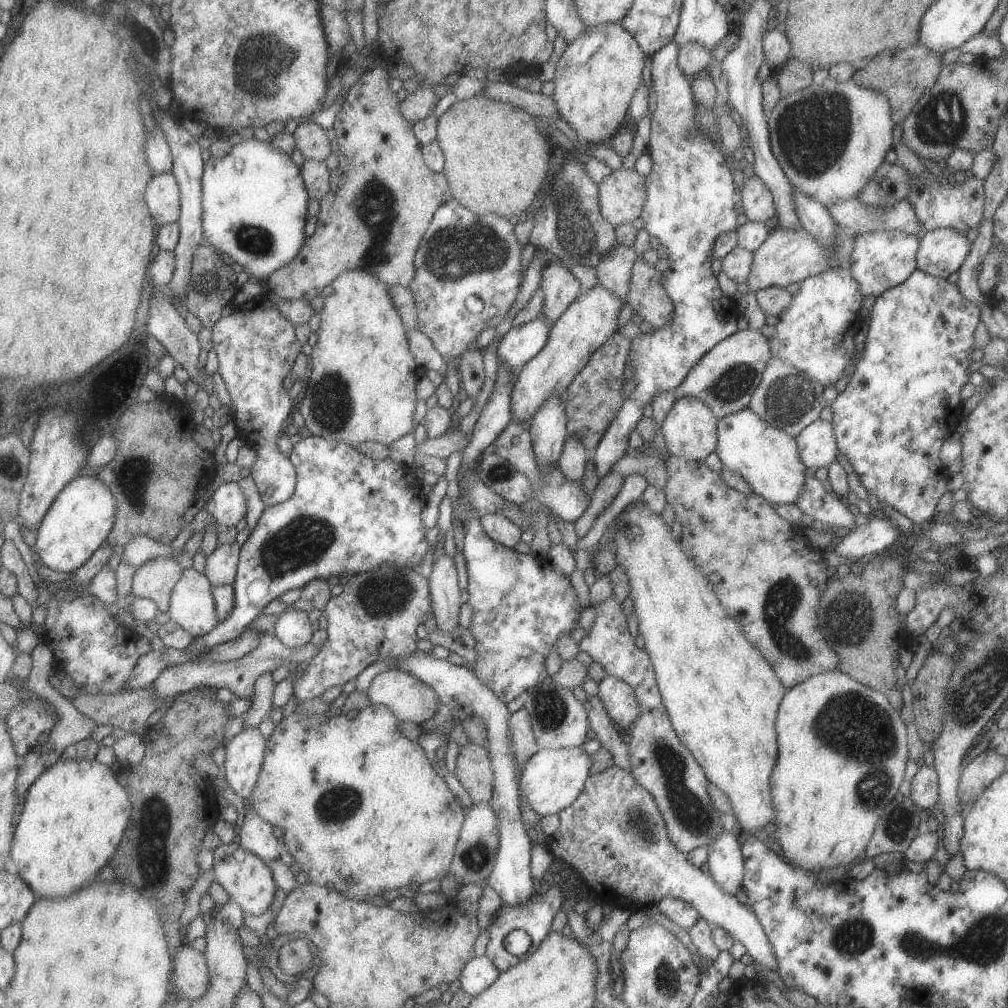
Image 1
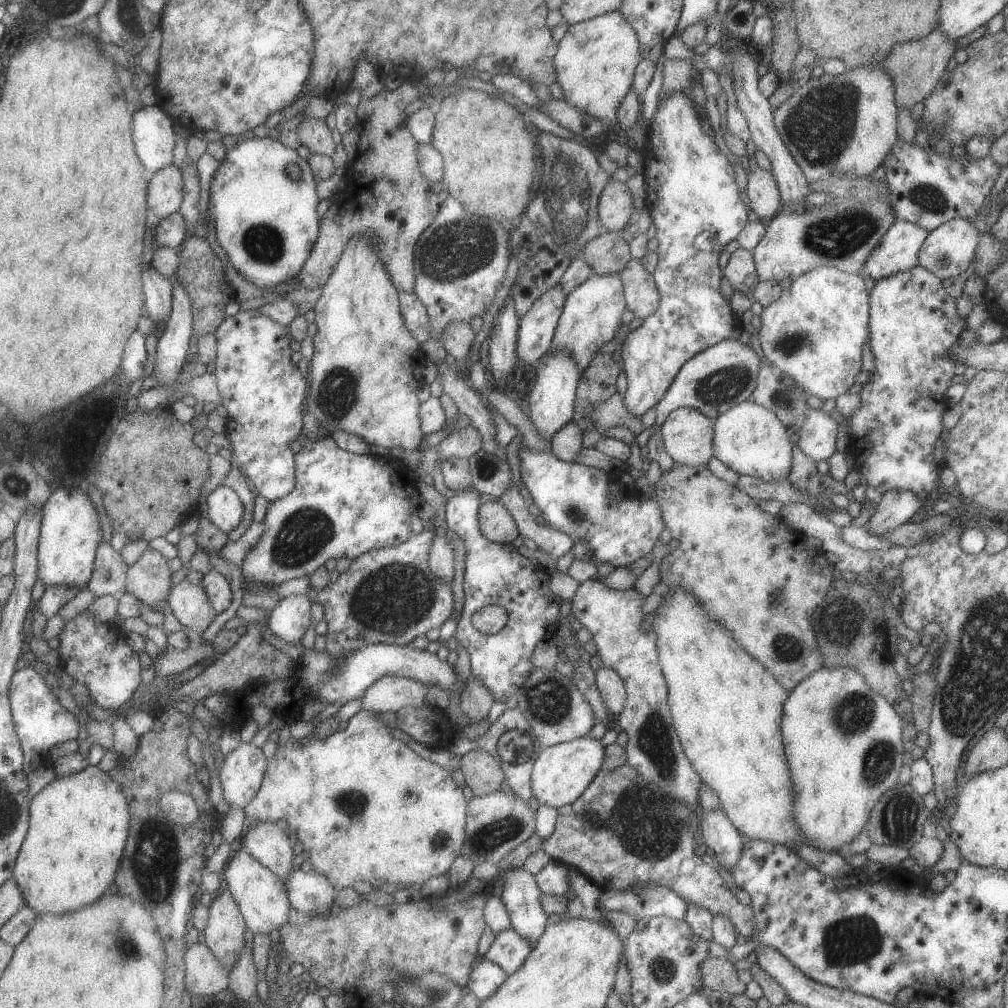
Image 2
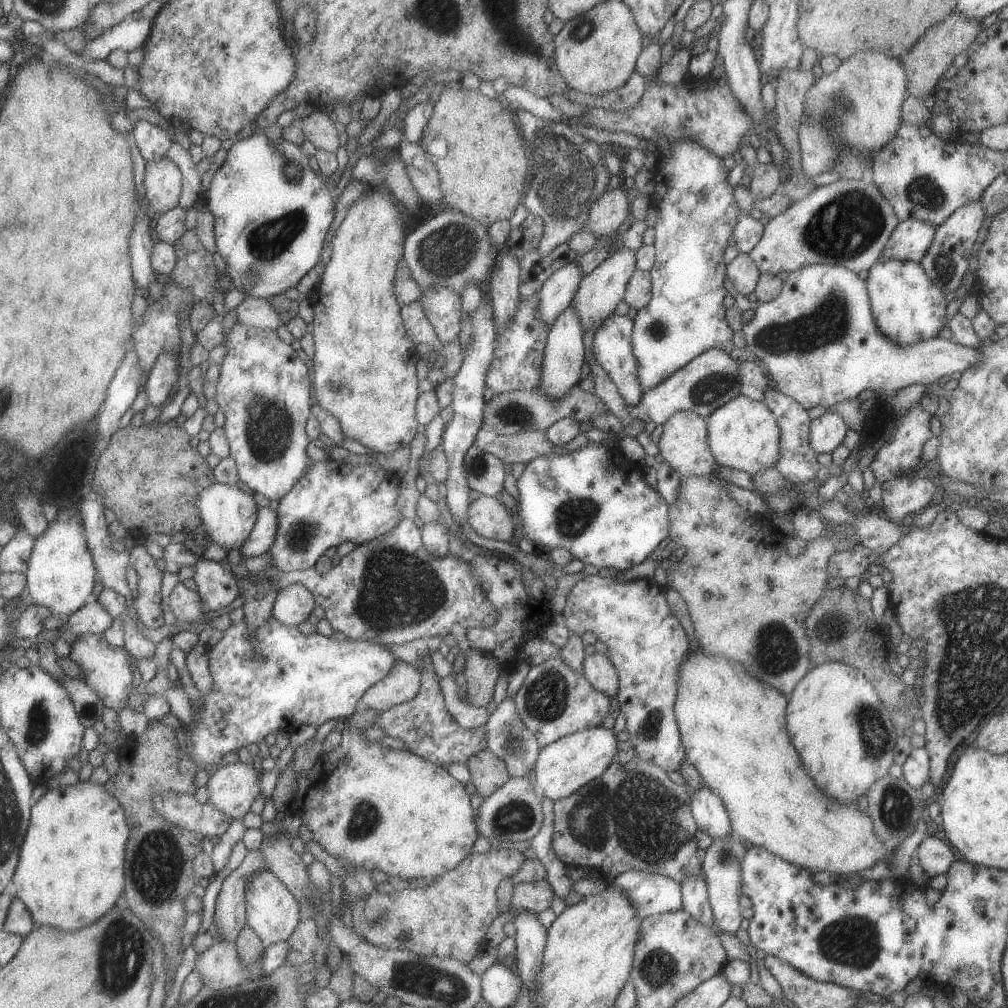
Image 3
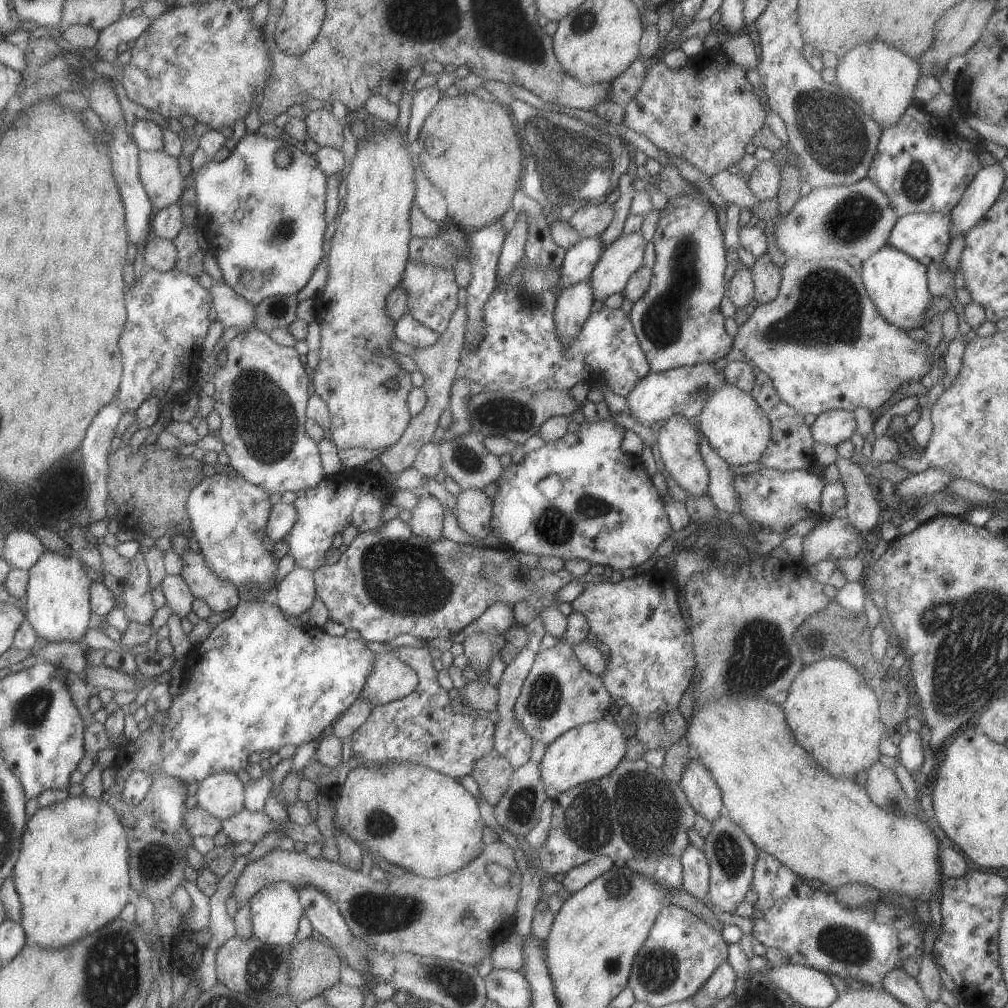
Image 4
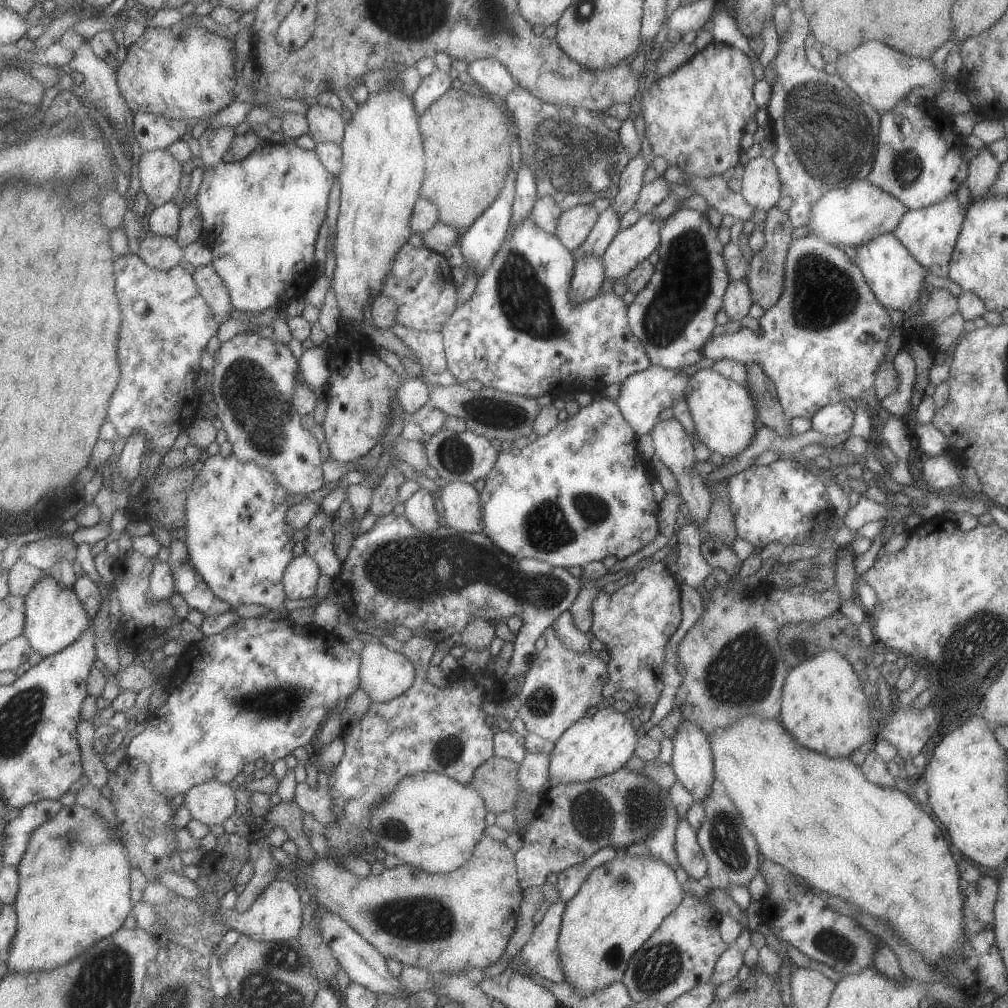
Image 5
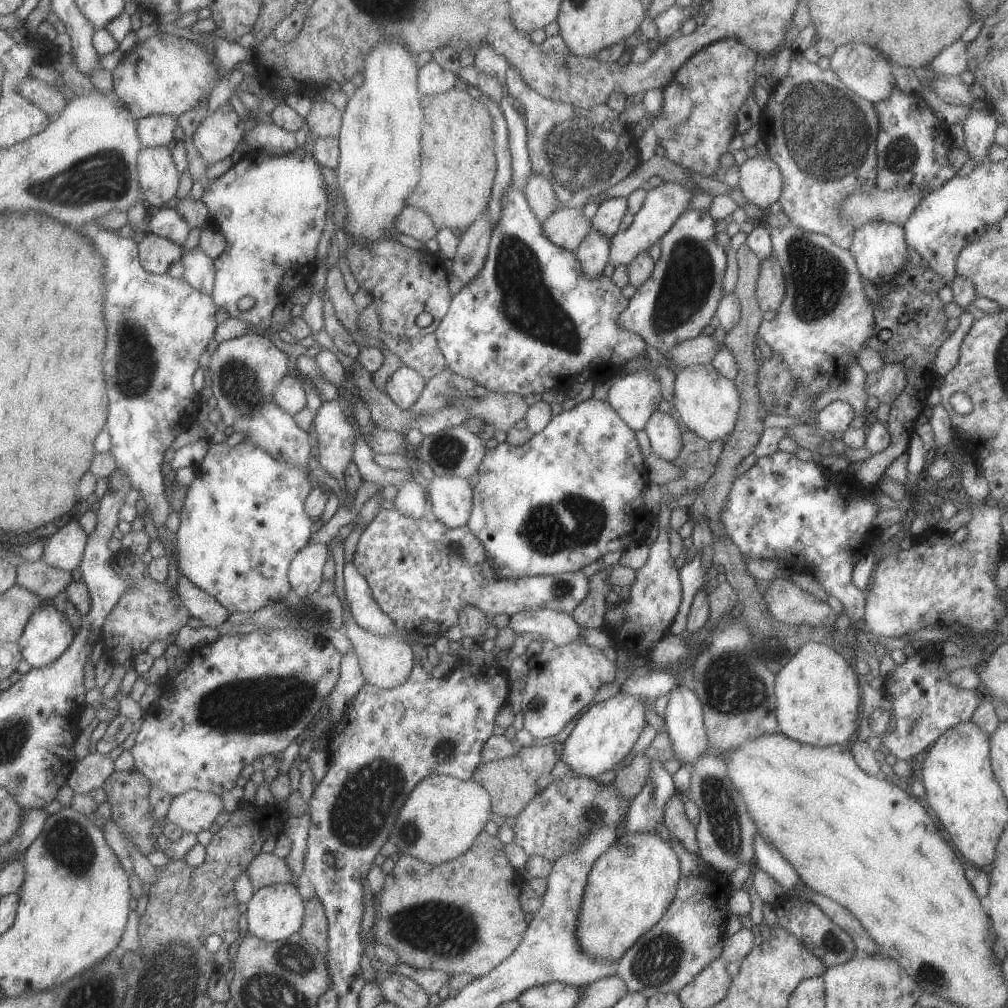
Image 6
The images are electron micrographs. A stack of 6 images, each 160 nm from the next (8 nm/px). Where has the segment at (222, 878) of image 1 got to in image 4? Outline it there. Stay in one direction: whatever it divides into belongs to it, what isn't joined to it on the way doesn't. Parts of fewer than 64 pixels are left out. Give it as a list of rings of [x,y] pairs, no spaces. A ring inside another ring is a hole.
[[[270,882],[252,894],[248,904],[253,938],[268,945],[289,945],[295,942],[297,922],[303,914],[297,891],[288,882]]]

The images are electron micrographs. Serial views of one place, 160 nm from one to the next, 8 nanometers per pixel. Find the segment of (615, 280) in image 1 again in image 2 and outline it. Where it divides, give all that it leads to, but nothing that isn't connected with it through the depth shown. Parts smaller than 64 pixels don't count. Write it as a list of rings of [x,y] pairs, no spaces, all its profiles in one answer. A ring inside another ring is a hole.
[[[603,231],[595,238],[591,238],[589,242],[585,242],[583,252],[581,252],[582,260],[593,270],[594,275],[612,274],[613,272],[621,273],[632,257],[629,254],[628,243],[622,238],[621,231]]]

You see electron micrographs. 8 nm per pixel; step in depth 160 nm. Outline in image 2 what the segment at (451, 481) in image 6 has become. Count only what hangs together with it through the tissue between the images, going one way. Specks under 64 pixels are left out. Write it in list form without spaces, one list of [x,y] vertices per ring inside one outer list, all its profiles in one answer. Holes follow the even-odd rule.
[[[499,500],[483,502],[477,512],[479,532],[487,540],[497,544],[517,544],[520,539],[518,531]]]

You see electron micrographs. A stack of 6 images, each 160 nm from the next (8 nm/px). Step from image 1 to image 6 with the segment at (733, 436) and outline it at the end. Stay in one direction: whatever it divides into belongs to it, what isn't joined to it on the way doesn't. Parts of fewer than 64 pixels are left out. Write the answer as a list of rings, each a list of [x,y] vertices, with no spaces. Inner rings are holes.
[[[711,364],[688,365],[674,370],[672,411],[676,419],[706,442],[726,440],[737,422],[739,396],[733,381],[724,378]]]

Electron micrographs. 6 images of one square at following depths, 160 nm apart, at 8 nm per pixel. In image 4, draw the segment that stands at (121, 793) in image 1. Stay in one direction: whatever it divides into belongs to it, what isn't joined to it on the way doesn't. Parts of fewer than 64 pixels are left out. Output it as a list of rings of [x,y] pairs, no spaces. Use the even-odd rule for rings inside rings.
[[[81,793],[79,796],[68,795],[64,801],[39,807],[28,820],[27,828],[21,841],[20,856],[12,874],[17,894],[20,895],[20,906],[22,910],[20,925],[24,927],[27,944],[56,949],[79,940],[85,935],[91,934],[94,930],[101,928],[106,922],[117,917],[123,906],[131,899],[132,890],[129,884],[128,854],[129,848],[127,846],[126,832],[123,830],[117,813],[103,799],[89,798]]]

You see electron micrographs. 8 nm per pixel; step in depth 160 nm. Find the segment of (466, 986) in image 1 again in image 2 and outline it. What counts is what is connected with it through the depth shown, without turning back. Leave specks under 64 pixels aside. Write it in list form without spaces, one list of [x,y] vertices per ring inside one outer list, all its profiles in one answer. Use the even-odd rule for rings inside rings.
[[[483,959],[469,972],[467,986],[470,993],[483,1001],[505,982],[507,976],[501,966]]]

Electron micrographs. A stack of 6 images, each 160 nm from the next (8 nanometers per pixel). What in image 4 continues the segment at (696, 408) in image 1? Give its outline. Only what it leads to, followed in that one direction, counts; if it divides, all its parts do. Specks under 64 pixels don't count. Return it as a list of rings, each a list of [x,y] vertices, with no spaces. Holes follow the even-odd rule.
[[[673,415],[665,421],[655,435],[659,458],[671,478],[687,492],[687,495],[698,497],[707,495],[708,470],[699,454],[698,429],[694,420],[681,415]]]

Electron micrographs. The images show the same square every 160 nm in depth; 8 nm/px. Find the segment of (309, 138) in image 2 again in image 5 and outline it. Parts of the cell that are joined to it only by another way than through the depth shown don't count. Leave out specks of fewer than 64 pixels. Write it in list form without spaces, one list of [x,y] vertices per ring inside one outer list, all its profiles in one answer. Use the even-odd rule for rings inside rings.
[[[311,105],[304,114],[308,122],[308,135],[315,143],[334,142],[340,145],[343,140],[343,118],[334,109]]]

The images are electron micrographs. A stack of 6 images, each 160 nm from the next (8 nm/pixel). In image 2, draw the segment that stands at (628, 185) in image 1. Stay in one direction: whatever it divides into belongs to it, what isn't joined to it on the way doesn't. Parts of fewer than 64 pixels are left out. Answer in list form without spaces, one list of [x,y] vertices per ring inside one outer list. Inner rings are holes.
[[[609,180],[598,197],[597,212],[603,231],[622,231],[634,207],[625,183]]]

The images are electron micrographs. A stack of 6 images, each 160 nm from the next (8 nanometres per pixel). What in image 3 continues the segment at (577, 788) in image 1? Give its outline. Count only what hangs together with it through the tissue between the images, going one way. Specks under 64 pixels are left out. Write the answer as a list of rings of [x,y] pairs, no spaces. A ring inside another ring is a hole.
[[[595,726],[567,734],[555,742],[541,747],[533,771],[536,787],[544,799],[551,801],[567,798],[571,792],[601,776],[613,763],[617,752],[616,735],[602,726]]]

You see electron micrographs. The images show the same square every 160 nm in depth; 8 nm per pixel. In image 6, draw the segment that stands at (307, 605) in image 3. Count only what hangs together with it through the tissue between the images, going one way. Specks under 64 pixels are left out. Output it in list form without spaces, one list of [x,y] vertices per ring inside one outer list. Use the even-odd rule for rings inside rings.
[[[308,542],[289,562],[287,579],[297,598],[309,596],[321,586],[322,568],[329,552],[327,544]]]

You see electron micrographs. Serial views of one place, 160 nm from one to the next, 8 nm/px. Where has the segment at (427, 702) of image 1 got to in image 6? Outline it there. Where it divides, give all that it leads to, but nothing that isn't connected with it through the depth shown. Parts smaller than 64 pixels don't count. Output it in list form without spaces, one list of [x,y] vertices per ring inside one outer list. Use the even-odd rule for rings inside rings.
[[[334,536],[329,541],[328,548],[330,549],[334,562],[333,583],[335,588],[333,594],[337,596],[341,603],[342,631],[345,637],[351,642],[352,650],[357,654],[360,672],[365,683],[378,687],[379,689],[391,689],[395,686],[399,686],[399,684],[402,684],[403,680],[409,676],[409,672],[411,672],[411,668],[414,666],[414,657],[410,646],[402,638],[403,633],[397,628],[395,628],[391,634],[370,634],[355,624],[345,596],[343,545],[338,538]]]

